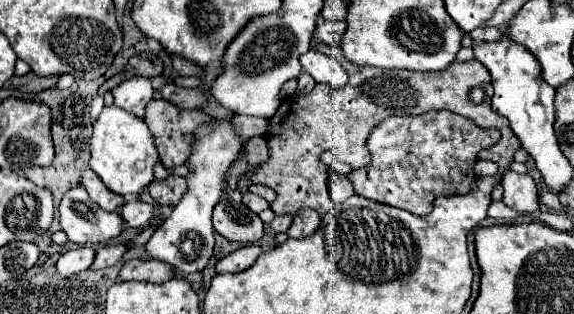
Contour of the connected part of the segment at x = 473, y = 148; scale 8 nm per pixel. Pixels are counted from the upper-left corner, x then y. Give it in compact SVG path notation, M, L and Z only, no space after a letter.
M429 111L425 115L387 117L379 123L367 140L371 163L349 173L355 193L385 203L391 207L407 209L415 215L429 215L433 201L441 195L465 195L475 189L475 163L477 153L499 141L497 129L479 129L455 113Z

